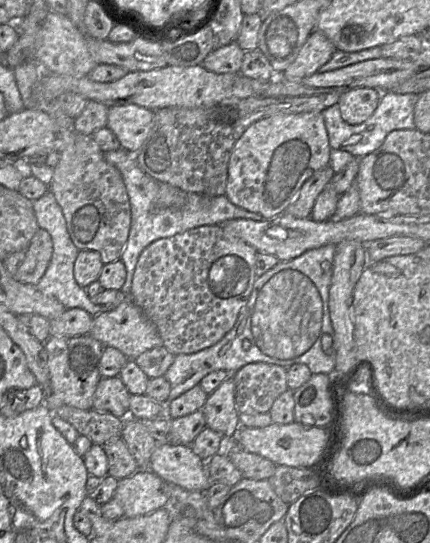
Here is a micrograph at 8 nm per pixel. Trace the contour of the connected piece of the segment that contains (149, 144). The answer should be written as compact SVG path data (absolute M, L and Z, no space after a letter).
M342 93L300 97L232 97L199 108L167 107L154 110L149 135L134 155L150 177L187 193L217 197L226 193L228 163L232 149L245 130L258 120L281 114L322 112L338 104Z

